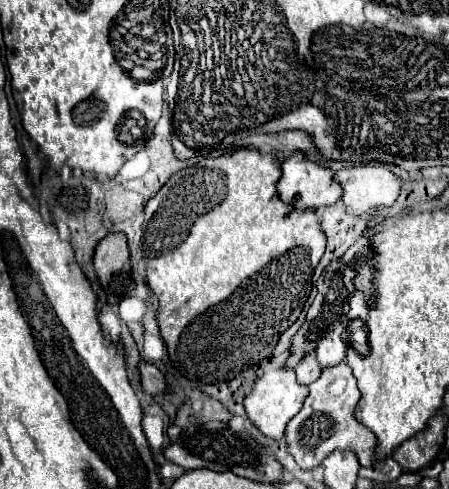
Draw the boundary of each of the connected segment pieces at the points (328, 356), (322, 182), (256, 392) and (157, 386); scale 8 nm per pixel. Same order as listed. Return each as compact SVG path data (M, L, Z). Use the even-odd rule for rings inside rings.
M335 330L325 332L325 336L317 344L317 362L321 370L341 364L345 360L345 352L347 352L347 346L341 340L341 336Z
M293 154L281 164L277 198L295 210L319 210L321 206L333 206L341 198L341 188L321 162L307 162L301 154Z
M279 368L279 370L271 370L267 372L265 376L261 376L253 390L245 396L245 412L251 420L251 424L267 438L273 438L273 440L281 440L283 438L283 432L285 432L285 426L287 422L303 408L303 402L307 398L307 388L305 386L299 386L297 380L295 380L295 372L293 370L285 370L285 368Z
M139 362L139 376L141 376L141 386L147 394L157 396L165 392L165 378L163 374L149 362Z

